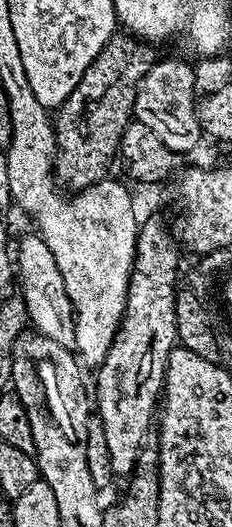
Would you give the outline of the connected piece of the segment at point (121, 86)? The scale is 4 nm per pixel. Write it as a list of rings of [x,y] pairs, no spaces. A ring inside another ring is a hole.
[[[116,33],[97,53],[85,77],[69,93],[53,119],[55,128],[55,177],[60,184],[90,185],[108,178],[111,166],[120,154],[120,143],[126,127],[133,120],[137,89],[157,62],[156,48],[130,33]]]

